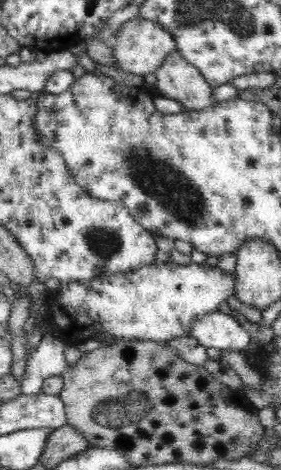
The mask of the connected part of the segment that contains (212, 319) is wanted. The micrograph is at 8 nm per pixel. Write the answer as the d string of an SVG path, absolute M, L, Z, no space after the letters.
M216 310L200 316L191 331L206 348L246 351L251 338L248 331L232 316Z

